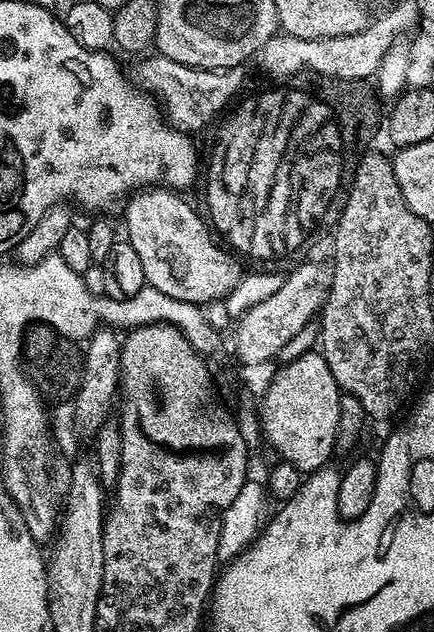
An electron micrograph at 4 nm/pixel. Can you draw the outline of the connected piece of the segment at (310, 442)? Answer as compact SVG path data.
M322 351L307 352L280 368L280 372L278 369L272 375L267 392L261 396L263 405L257 408L258 427L259 424L263 427L263 436L275 447L277 457L297 466L304 474L320 471L335 452L341 389Z

